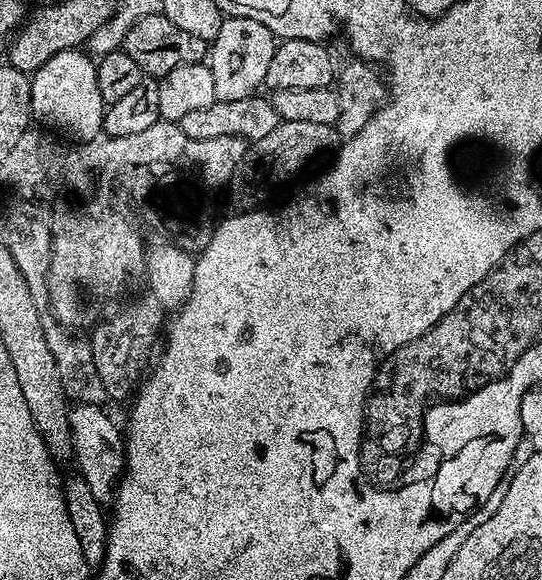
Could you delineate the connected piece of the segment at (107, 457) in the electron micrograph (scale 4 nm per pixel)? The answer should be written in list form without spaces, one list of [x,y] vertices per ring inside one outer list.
[[[73,404],[68,410],[68,422],[72,431],[72,451],[74,461],[80,464],[79,476],[90,483],[90,491],[94,491],[94,499],[108,507],[114,501],[114,487],[119,485],[126,468],[126,437],[118,426],[112,422],[107,408],[98,405]]]

